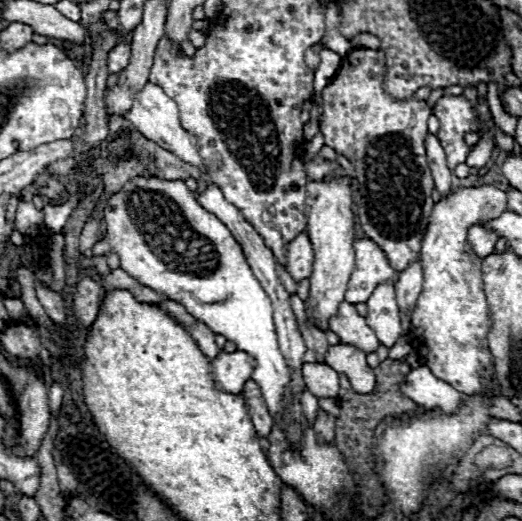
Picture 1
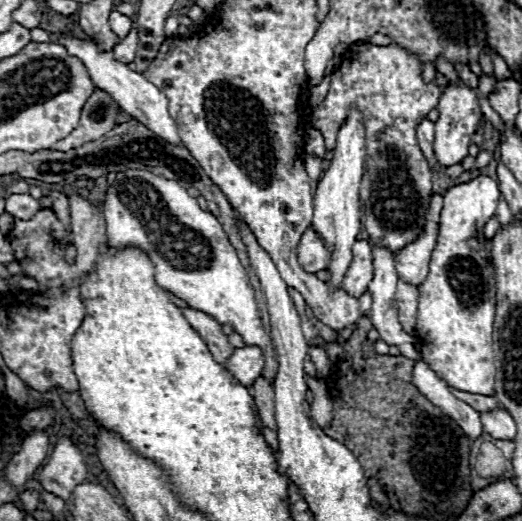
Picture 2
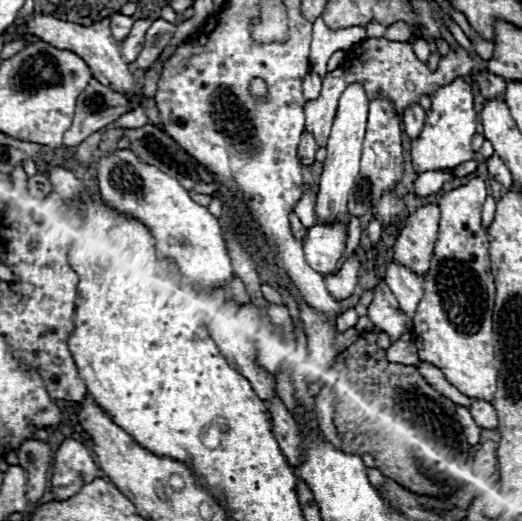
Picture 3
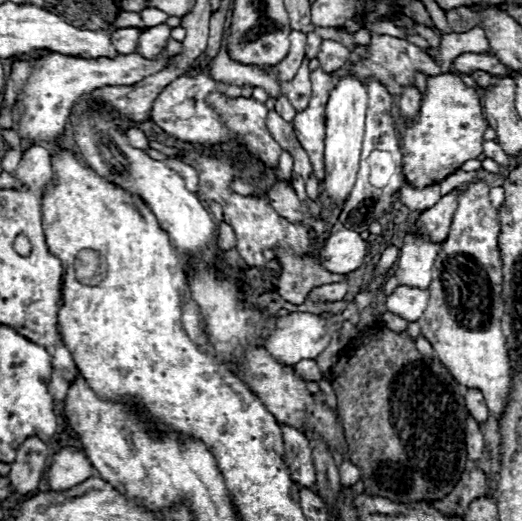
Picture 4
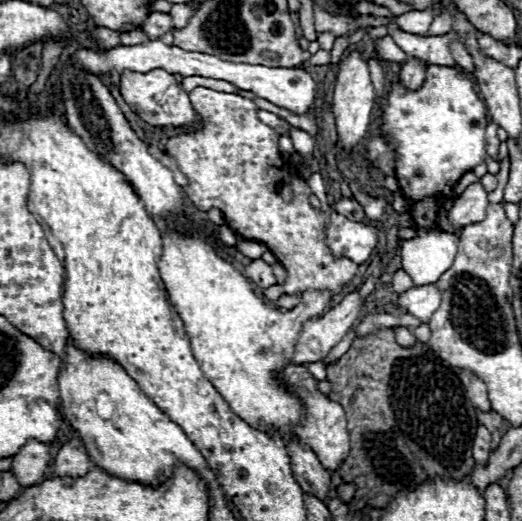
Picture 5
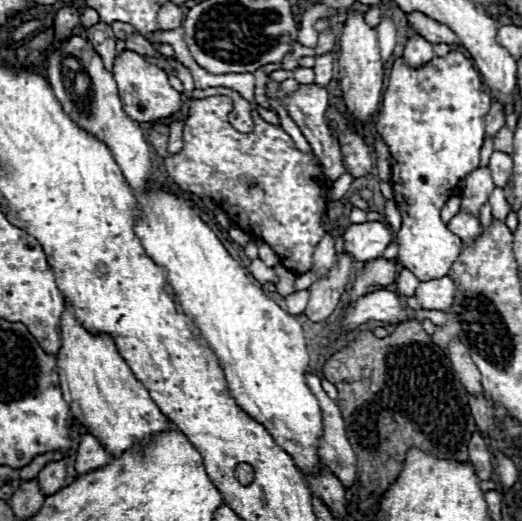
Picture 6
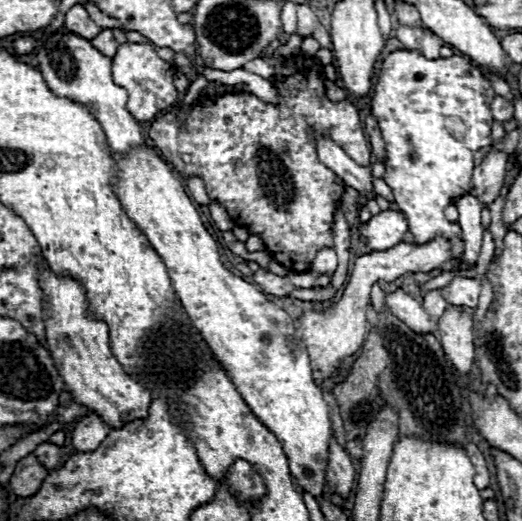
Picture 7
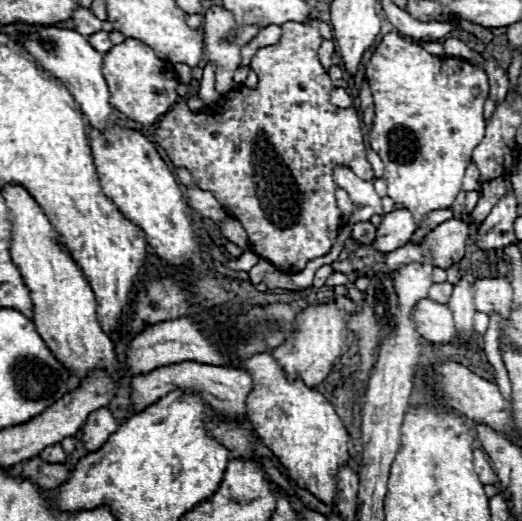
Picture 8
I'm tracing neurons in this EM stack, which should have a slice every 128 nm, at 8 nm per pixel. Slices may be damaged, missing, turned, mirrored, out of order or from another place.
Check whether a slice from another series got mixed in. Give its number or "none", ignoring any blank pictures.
none

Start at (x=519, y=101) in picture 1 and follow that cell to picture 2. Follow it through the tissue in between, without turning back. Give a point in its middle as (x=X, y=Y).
(x=504, y=101)

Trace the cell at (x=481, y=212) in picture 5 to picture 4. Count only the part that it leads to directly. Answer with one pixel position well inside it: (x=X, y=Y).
(x=436, y=222)

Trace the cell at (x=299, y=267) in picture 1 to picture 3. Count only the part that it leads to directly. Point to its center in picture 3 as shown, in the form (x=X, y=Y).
(x=323, y=245)

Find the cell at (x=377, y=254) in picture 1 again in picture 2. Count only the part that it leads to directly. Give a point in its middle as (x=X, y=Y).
(x=361, y=272)

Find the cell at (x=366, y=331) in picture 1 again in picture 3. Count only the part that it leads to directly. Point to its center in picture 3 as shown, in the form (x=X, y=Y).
(x=252, y=146)

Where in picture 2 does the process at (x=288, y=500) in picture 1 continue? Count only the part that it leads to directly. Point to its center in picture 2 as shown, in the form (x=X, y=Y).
(x=305, y=520)

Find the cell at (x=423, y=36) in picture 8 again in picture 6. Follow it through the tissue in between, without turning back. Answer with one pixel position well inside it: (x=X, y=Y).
(x=418, y=51)

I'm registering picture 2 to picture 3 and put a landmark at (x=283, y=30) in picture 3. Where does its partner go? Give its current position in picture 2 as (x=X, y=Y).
(x=279, y=33)

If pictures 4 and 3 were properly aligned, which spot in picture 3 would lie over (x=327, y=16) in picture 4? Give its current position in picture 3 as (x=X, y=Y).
(x=338, y=14)

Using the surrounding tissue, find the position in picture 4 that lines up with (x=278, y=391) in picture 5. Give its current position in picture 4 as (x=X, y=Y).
(x=280, y=387)

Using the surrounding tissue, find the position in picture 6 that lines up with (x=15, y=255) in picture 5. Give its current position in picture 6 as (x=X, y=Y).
(x=14, y=260)

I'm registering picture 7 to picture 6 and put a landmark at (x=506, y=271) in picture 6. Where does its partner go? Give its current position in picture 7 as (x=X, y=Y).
(x=511, y=267)

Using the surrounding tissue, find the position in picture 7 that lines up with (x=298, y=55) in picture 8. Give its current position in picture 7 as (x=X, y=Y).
(x=297, y=54)

